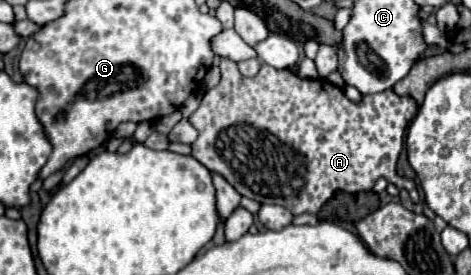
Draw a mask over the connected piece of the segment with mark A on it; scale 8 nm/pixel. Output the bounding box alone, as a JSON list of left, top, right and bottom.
[189,59,417,215]

